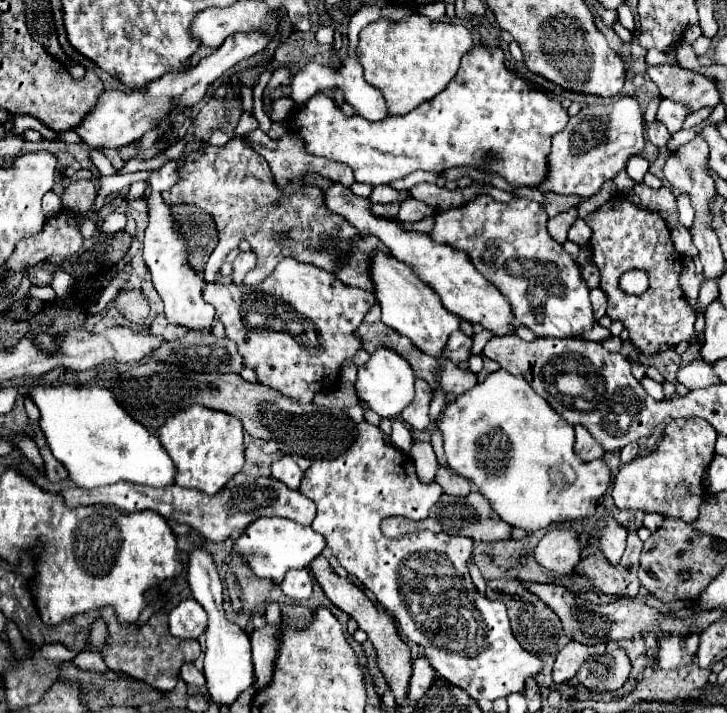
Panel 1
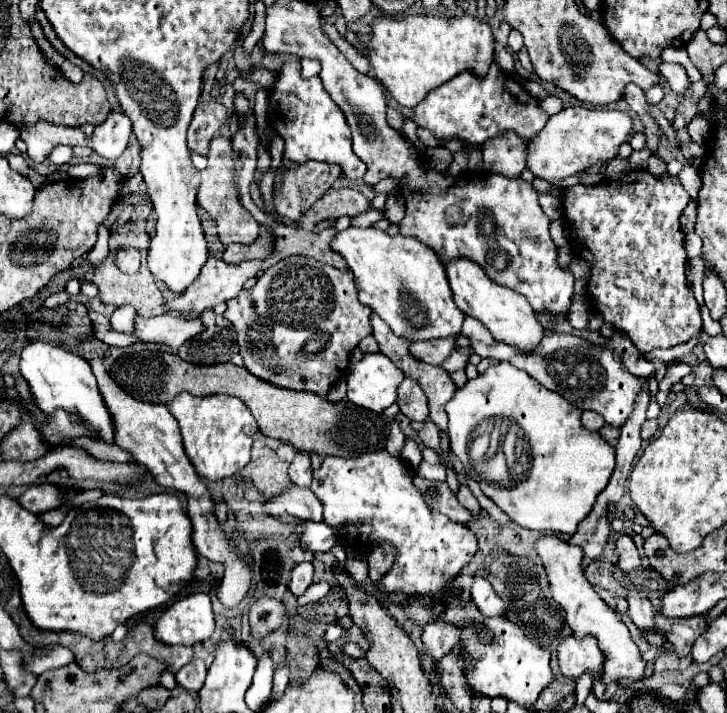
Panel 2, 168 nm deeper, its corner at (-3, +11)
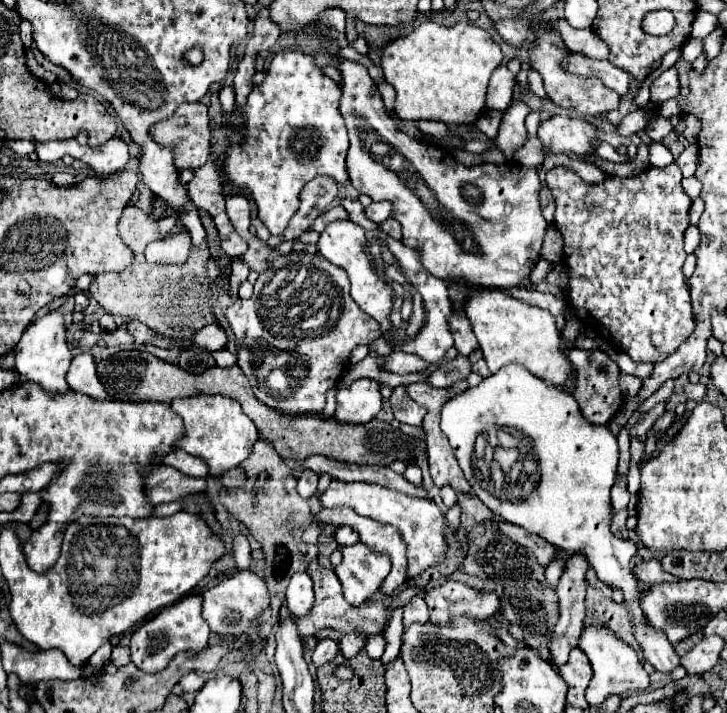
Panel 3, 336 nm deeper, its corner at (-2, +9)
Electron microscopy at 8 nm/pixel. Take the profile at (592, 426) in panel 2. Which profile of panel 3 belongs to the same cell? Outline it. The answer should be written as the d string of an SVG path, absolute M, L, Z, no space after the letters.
M578 348L568 352L568 358L576 366L578 380L576 380L576 388L574 388L574 398L578 400L584 418L592 424L608 424L608 420L620 410L620 404L624 404L624 396L618 386L616 362L612 362L606 352L578 350Z

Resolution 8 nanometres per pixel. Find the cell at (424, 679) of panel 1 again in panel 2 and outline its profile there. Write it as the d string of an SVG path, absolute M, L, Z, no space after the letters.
M435 620L433 624L425 626L421 640L423 640L423 646L425 646L427 658L433 664L437 664L457 644L459 630L453 624L445 624L443 620Z

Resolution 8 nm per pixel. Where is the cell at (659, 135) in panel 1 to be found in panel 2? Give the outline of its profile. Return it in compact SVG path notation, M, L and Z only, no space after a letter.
M627 84L627 86L625 86L625 98L627 98L627 104L631 106L631 110L633 110L637 116L649 114L649 112L647 112L647 100L645 100L645 96L643 96L643 92L641 92L639 86Z

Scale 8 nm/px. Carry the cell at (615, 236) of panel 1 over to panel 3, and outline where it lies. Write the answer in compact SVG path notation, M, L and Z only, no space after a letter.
M672 162L670 166L664 166L664 168L650 166L650 168L646 168L644 172L636 174L636 176L626 176L626 178L608 176L602 184L588 184L588 182L584 182L578 174L574 174L566 166L556 166L556 168L552 168L546 174L546 184L552 190L552 196L556 200L554 228L564 238L564 266L568 270L568 292L566 292L566 300L572 306L572 310L576 312L578 320L586 328L592 328L594 332L598 332L610 344L614 344L616 348L620 348L622 352L626 352L634 362L652 362L652 364L658 364L664 358L668 358L694 332L694 318L692 318L692 308L690 308L690 290L688 290L686 278L682 274L682 264L686 260L686 252L684 252L684 230L690 226L688 210L690 210L692 200L682 190L680 180L682 180L682 174L680 174L680 168L678 168L676 162Z

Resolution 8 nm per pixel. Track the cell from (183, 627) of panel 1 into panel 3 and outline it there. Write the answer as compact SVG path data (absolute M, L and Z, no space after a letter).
M198 594L186 596L176 604L162 608L154 618L142 624L130 638L130 662L142 672L156 674L164 670L178 652L200 652L208 646L210 628L202 618L202 598Z

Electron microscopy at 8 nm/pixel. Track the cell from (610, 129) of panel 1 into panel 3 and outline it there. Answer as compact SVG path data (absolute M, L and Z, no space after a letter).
M554 116L540 124L538 138L552 146L548 154L564 154L574 152L578 156L586 156L592 152L592 142L598 140L596 128L586 120L572 120L566 116Z

